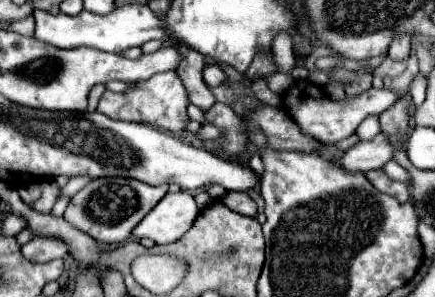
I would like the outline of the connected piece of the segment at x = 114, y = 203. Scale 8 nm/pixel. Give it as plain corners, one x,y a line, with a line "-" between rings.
125,177
93,179
89,185
85,185
79,193
71,197
71,203
63,217
83,233
91,235
95,241
119,243
125,241
131,235
133,227
167,195
167,189
169,185
153,187
137,183
137,179
125,179

